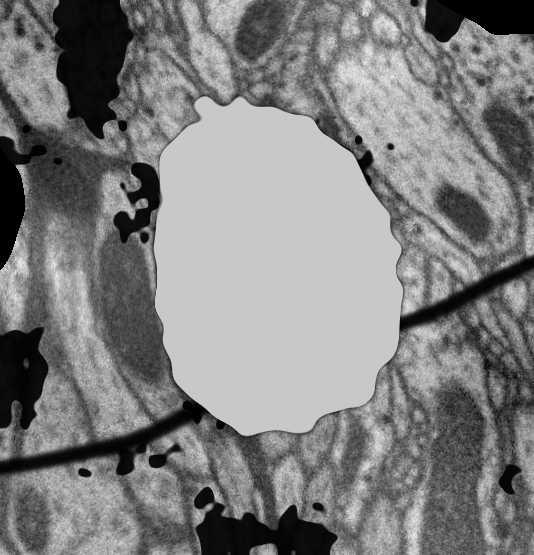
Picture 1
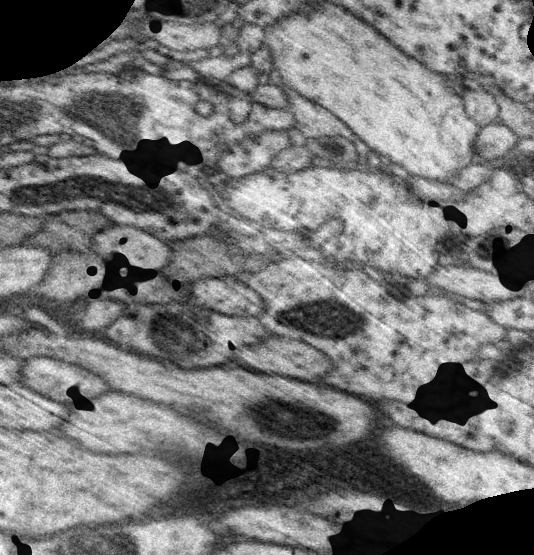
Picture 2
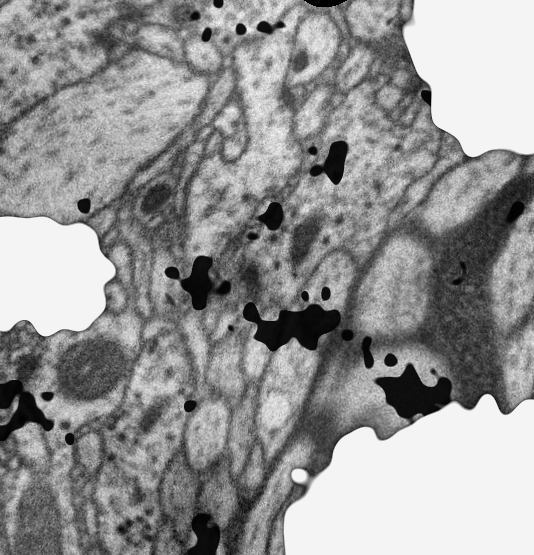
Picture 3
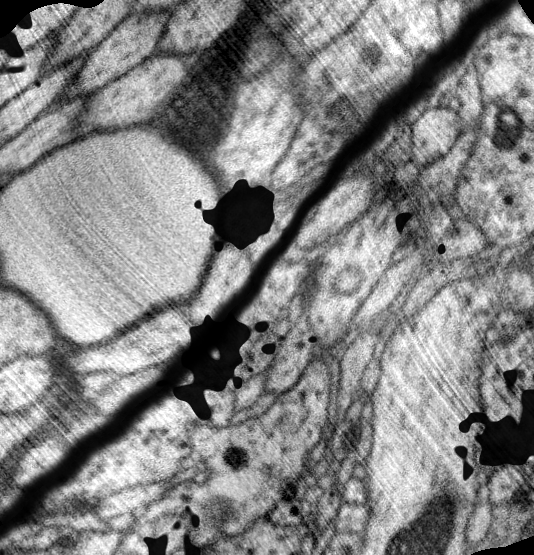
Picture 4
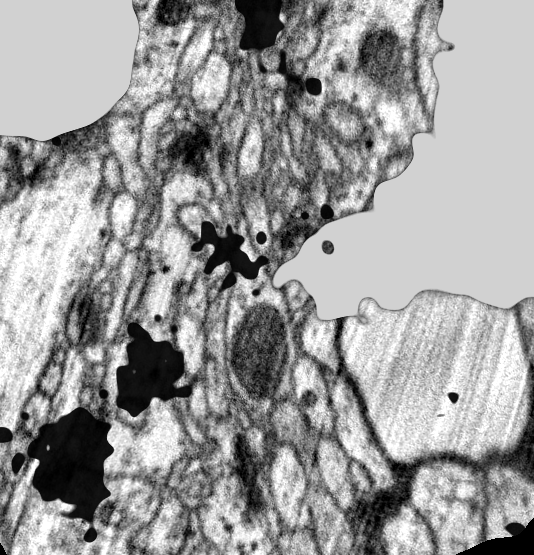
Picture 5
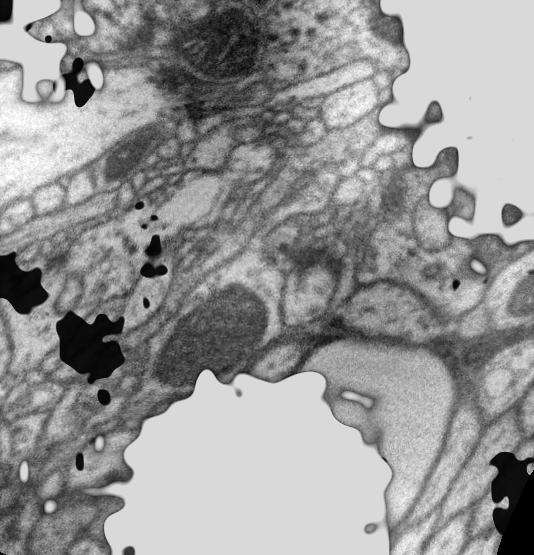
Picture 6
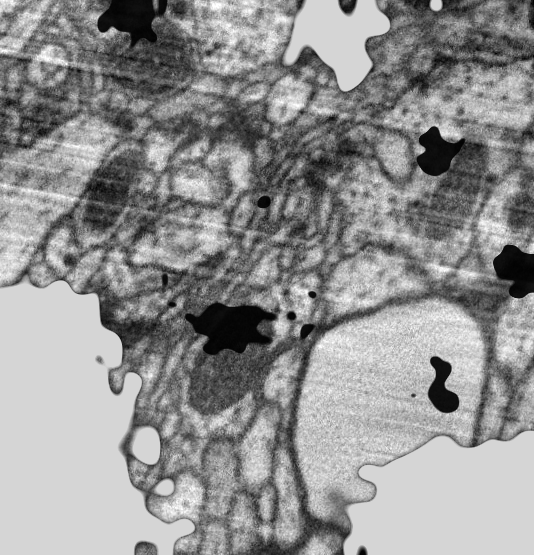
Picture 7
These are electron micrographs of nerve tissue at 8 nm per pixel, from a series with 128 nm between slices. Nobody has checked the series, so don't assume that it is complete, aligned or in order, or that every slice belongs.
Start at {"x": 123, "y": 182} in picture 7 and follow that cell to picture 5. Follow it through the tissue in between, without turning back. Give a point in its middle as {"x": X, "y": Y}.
{"x": 85, "y": 324}

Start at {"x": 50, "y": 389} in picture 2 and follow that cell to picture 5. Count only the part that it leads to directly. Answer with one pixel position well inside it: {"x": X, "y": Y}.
{"x": 407, "y": 542}

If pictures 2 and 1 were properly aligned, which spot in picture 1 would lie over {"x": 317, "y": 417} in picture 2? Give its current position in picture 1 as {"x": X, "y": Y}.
{"x": 126, "y": 256}

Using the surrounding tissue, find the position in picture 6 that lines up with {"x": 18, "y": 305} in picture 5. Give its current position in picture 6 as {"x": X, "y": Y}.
{"x": 61, "y": 125}

